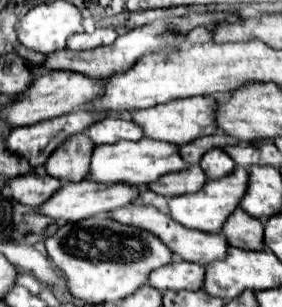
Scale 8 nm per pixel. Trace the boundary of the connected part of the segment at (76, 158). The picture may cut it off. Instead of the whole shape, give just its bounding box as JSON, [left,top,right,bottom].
[45,134,93,182]

